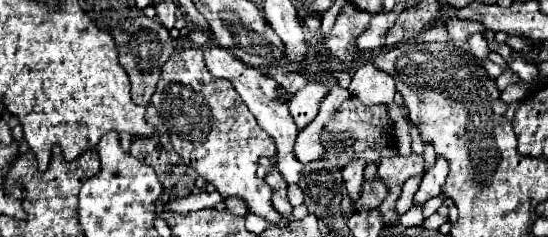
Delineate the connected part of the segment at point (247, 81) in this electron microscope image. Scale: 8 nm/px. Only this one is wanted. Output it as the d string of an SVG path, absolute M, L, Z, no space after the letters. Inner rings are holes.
M206 45L204 47L204 63L206 67L212 71L212 75L216 77L224 77L228 79L234 89L238 91L238 95L242 97L242 101L248 105L248 109L254 113L258 125L276 141L276 167L280 169L282 177L288 181L288 183L298 183L300 179L300 173L302 173L302 163L294 157L292 153L292 147L294 147L294 141L296 141L296 135L298 135L298 127L288 111L288 105L280 101L278 97L278 83L274 79L270 79L268 75L264 75L262 71L242 63L240 59L236 59L230 51L226 51L224 47L216 47L216 45Z

